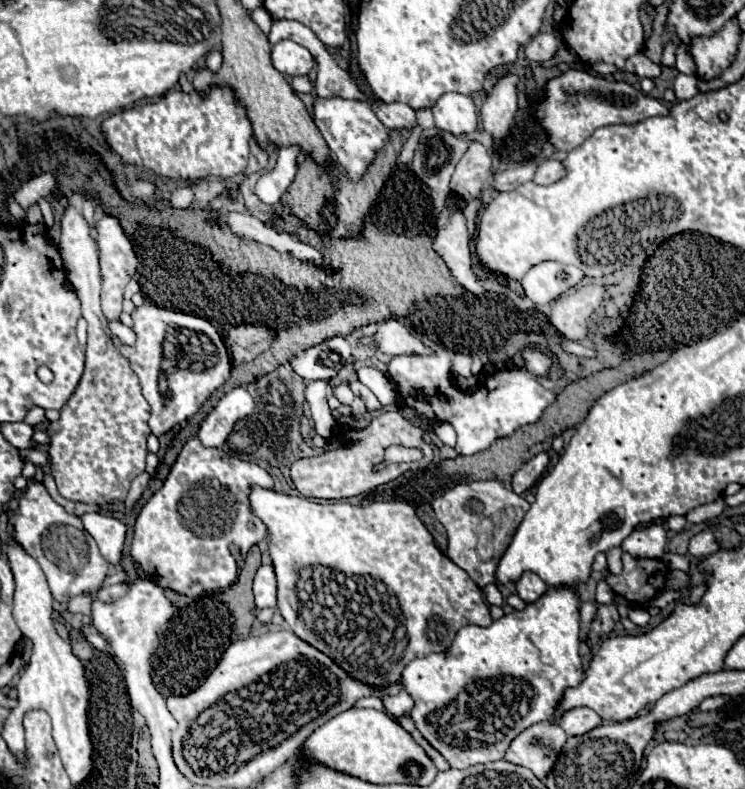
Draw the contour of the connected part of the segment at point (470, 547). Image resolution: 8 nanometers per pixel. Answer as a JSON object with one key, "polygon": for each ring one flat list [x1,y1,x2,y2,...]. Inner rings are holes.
{"polygon":[[481,480,453,486,433,502,433,510,449,536,447,556,463,568,475,584,485,588,495,582,497,562,529,510,529,502,513,490,507,490,501,482]]}

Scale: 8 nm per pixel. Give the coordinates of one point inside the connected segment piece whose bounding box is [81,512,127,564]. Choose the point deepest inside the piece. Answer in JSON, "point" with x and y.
{"point":[109,534]}

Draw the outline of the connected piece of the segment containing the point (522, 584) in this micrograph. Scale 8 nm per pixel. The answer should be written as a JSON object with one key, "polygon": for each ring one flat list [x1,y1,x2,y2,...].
{"polygon":[[525,572,517,582,515,582,517,594,521,600,525,600,527,604,539,600,545,592,547,592,547,584,533,572]]}

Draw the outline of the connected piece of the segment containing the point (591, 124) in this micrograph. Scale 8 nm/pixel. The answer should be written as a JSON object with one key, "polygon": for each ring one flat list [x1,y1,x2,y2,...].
{"polygon":[[575,70,561,74,559,78,553,78,545,86,547,98,537,104,533,110,537,122,549,132,549,142,565,152,575,150,579,144,583,144,597,128,607,124,619,124,619,122,635,122,649,116,667,116,669,110,659,100,635,90,627,82,607,82,601,76,593,76,587,70]]}

